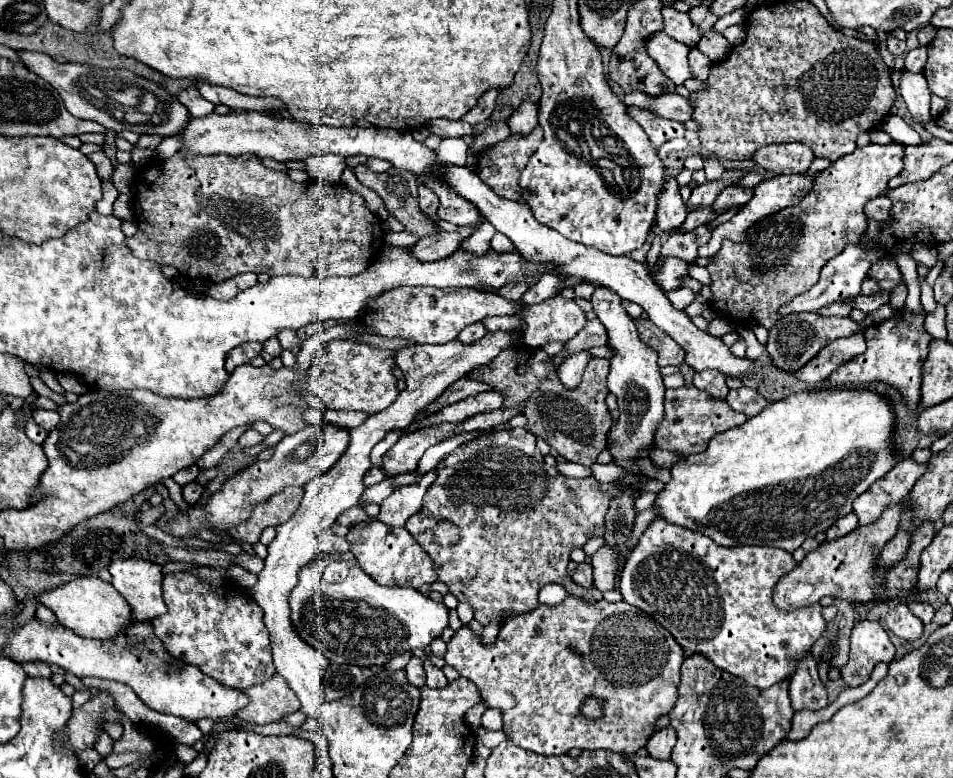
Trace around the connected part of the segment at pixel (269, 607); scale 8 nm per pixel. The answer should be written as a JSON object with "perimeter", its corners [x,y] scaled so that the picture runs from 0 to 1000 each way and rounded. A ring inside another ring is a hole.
{"perimeter":[[[523,424],[523,427],[512,427],[508,437],[499,442],[483,442],[481,437],[474,437],[464,445],[432,442],[416,450],[413,463],[418,473],[424,478],[426,499],[418,506],[416,517],[409,524],[388,535],[376,550],[369,550],[369,571],[365,573],[365,581],[361,581],[361,591],[357,591],[357,596],[353,596],[353,602],[346,602],[340,612],[325,617],[319,625],[321,635],[311,661],[300,674],[294,674],[290,679],[292,686],[281,699],[281,717],[277,720],[277,733],[271,738],[269,753],[264,756],[264,766],[267,774],[277,784],[277,802],[283,812],[290,864],[302,874],[304,884],[317,902],[315,913],[321,920],[334,923],[334,910],[342,902],[340,882],[338,882],[338,869],[342,859],[340,859],[340,843],[332,838],[327,830],[319,828],[315,817],[311,817],[302,787],[302,761],[313,751],[315,730],[319,730],[323,722],[327,722],[334,715],[334,681],[346,679],[361,656],[376,648],[376,640],[382,632],[380,612],[390,599],[388,578],[403,563],[405,555],[413,550],[430,548],[441,524],[455,517],[474,491],[478,491],[481,486],[489,483],[495,473],[499,473],[499,468],[512,468],[529,447],[533,447],[533,427]]]}

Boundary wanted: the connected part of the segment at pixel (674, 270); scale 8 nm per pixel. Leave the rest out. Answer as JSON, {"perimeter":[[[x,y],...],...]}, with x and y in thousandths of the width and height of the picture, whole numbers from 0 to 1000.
{"perimeter":[[[699,332],[697,339],[690,337],[690,339],[682,347],[682,352],[684,352],[686,362],[688,362],[693,370],[697,370],[699,375],[703,375],[703,373],[714,370],[711,357],[716,357],[716,355],[722,352],[722,337],[709,334],[709,332]]]}

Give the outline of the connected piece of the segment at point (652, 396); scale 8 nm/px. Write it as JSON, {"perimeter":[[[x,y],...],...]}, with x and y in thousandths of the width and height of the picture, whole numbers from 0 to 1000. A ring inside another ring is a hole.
{"perimeter":[[[627,368],[621,378],[621,393],[623,401],[627,406],[627,411],[636,419],[638,424],[638,442],[642,442],[642,447],[646,447],[646,458],[640,460],[640,481],[638,481],[638,499],[642,506],[646,506],[648,512],[648,545],[646,550],[640,555],[640,581],[642,589],[648,599],[655,599],[663,607],[672,607],[665,596],[661,596],[663,589],[667,589],[667,581],[672,576],[684,576],[684,560],[695,540],[697,532],[697,494],[695,494],[695,483],[690,478],[690,468],[688,468],[688,452],[684,452],[684,447],[680,447],[678,442],[672,440],[667,419],[663,414],[663,409],[659,406],[659,401],[653,393],[653,383],[646,380],[646,375],[640,375],[640,370]]]}

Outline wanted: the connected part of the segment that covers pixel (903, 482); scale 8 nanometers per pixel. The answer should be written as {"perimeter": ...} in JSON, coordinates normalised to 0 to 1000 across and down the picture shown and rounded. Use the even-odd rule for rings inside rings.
{"perimeter":[[[955,589],[940,596],[930,612],[919,617],[911,632],[896,643],[896,661],[902,676],[919,671],[934,648],[944,648],[957,630],[959,620],[970,609],[972,596],[963,596]]]}

